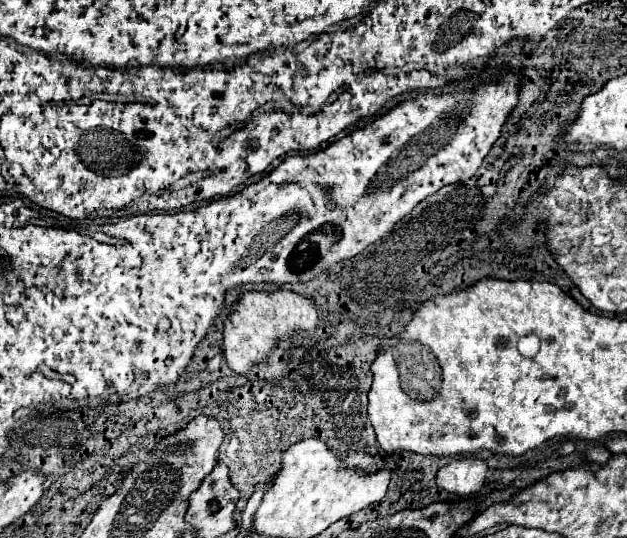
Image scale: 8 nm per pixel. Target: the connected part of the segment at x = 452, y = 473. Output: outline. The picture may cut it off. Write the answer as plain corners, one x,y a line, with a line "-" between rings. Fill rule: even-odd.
480,459
470,461
454,461
442,467
436,475
436,483
444,491
452,491
460,499
468,499
478,495
478,491
486,485
488,467

